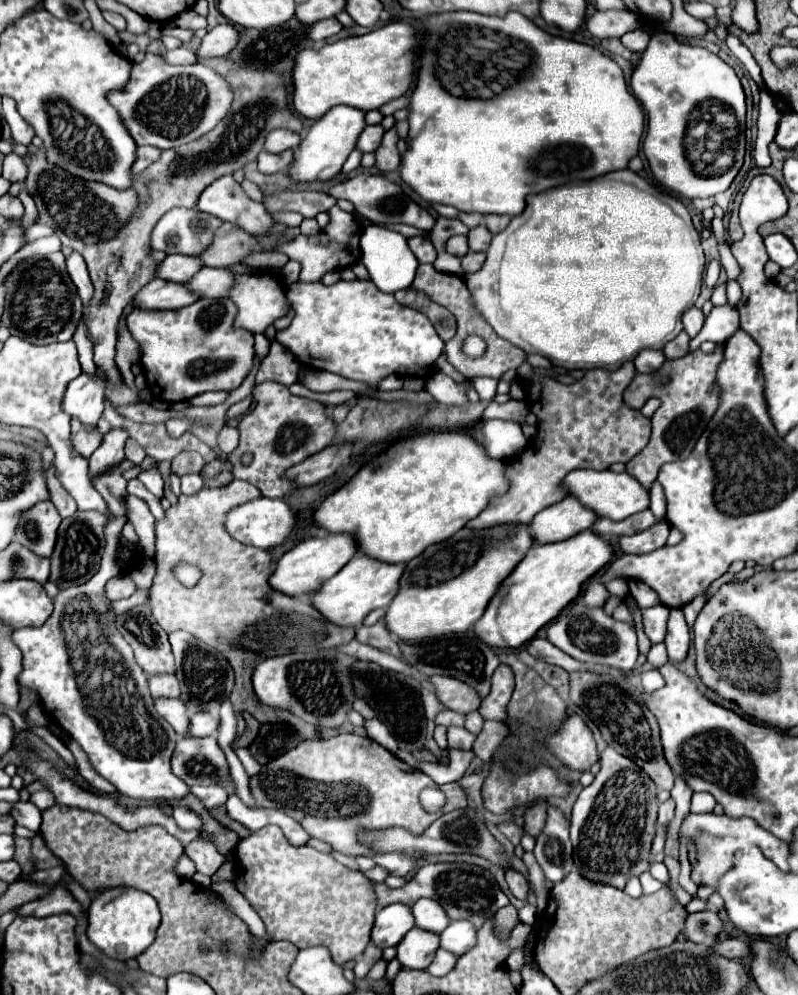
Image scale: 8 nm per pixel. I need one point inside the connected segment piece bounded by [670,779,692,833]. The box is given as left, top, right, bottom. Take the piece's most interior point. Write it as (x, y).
(681, 793)

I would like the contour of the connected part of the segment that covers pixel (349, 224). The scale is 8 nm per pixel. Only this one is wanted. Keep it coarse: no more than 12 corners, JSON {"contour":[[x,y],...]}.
{"contour":[[334,205],[330,225],[278,247],[320,281],[360,259],[360,223]]}

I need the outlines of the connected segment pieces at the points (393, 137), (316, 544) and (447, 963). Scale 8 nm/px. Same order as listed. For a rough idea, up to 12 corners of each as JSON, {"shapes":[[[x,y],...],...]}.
{"shapes":[[[386,131],[376,149],[376,167],[394,171],[400,165],[398,131]],[[352,533],[298,543],[270,585],[286,595],[322,587],[358,553]],[[438,949],[428,973],[442,977],[452,971],[458,957]]]}

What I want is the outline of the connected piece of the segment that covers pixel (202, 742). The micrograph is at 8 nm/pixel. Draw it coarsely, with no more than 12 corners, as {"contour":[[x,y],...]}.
{"contour":[[216,737],[178,739],[172,771],[188,787],[230,777]]}

